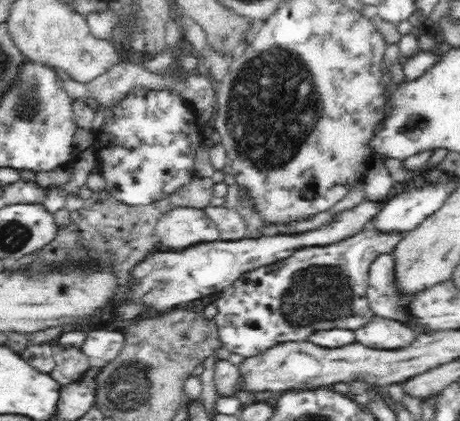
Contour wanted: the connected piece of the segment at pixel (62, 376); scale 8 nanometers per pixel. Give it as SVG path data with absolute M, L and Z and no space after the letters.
M62 348L54 352L55 365L49 372L50 378L60 388L67 388L80 382L94 367L93 361L78 348Z

